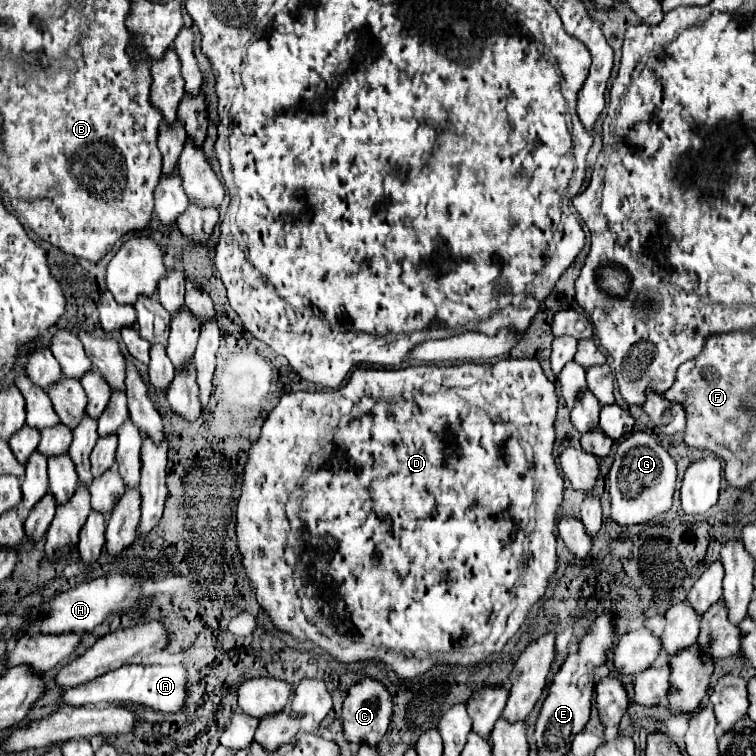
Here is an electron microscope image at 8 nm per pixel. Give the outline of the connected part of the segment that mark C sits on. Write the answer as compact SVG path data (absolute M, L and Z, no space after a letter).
M376 678L360 680L348 690L348 696L344 700L344 708L342 708L344 738L352 744L374 744L376 746L390 726L392 712L394 712L394 700L388 688Z

